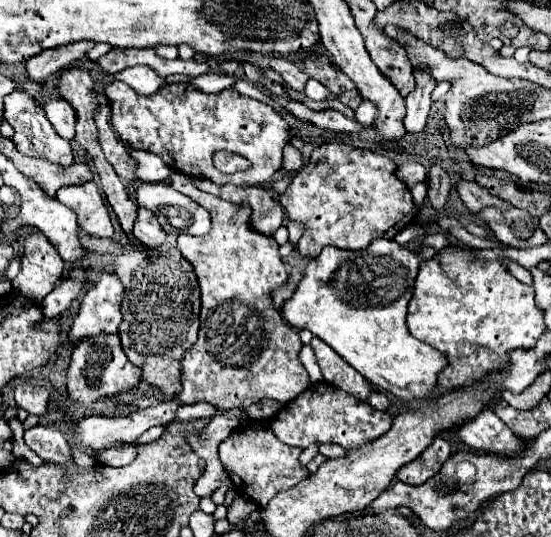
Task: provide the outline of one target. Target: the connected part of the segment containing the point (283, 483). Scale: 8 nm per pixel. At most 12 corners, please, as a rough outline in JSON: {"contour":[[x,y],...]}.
{"contour":[[269,426],[219,444],[239,494],[261,508],[309,476]]}

